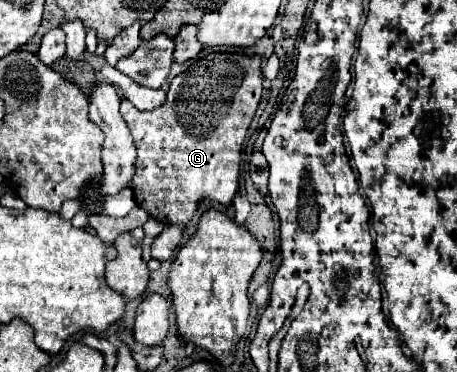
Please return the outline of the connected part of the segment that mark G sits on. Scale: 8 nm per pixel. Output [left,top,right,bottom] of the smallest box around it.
[121,54,263,228]

